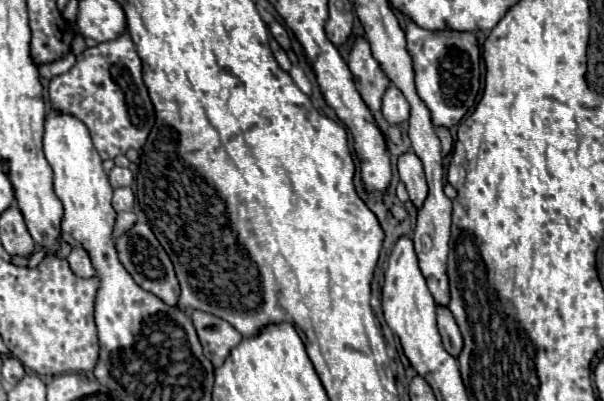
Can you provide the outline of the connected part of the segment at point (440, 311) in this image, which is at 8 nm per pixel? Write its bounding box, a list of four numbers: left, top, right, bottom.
[436,305,462,357]

